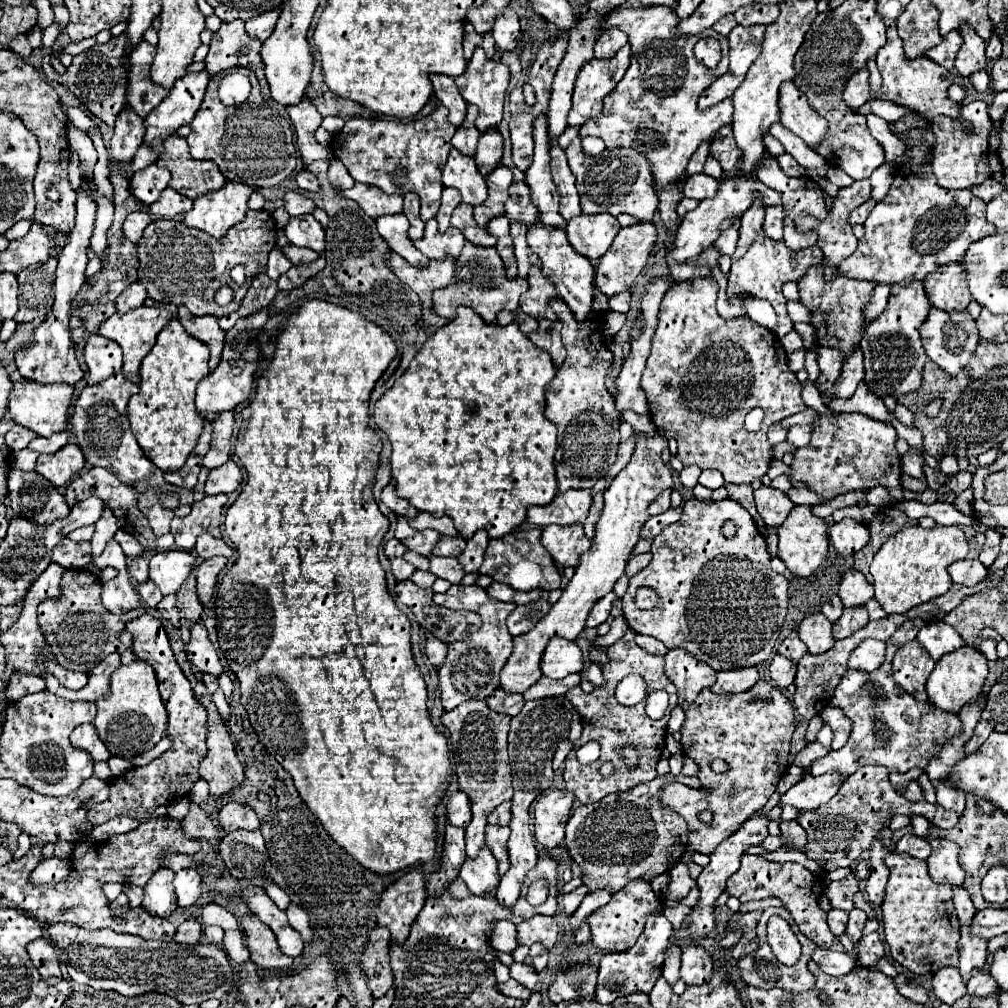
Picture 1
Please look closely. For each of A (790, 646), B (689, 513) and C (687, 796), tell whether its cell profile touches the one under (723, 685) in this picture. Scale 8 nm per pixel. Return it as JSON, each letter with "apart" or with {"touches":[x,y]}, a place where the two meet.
{"A":"apart","B":{"touches":[736,668]},"C":{"touches":[734,693]}}

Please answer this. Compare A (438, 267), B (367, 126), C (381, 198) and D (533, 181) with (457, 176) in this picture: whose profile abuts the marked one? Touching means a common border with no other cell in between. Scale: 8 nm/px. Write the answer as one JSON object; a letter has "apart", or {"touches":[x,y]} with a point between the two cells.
{"A":"apart","B":{"touches":[443,166]},"C":"apart","D":"apart"}

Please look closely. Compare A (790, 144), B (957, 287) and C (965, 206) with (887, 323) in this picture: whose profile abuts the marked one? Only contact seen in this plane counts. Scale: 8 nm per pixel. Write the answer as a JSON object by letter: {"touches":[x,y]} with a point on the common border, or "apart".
{"A":"apart","B":{"touches":[926,293]},"C":{"touches":[908,283]}}

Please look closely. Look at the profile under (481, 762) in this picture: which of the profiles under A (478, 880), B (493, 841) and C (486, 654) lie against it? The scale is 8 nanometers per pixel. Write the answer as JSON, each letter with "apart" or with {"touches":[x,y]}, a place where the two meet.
{"A":{"touches":[476,853]},"B":{"touches":[484,834]},"C":{"touches":[463,702]}}

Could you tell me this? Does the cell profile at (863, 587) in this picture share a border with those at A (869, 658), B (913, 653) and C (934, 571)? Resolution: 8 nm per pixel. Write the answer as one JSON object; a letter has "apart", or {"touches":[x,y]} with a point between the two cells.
{"A":"apart","B":"apart","C":{"touches":[873,588]}}

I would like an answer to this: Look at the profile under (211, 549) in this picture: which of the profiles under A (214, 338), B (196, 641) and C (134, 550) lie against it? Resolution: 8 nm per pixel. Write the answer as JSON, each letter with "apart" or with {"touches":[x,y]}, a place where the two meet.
{"A":"apart","B":"apart","C":"apart"}

